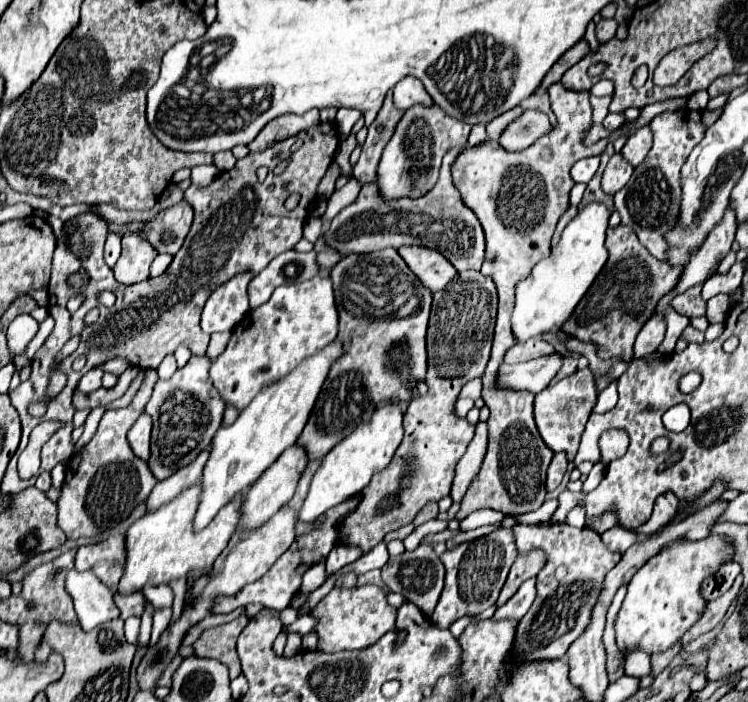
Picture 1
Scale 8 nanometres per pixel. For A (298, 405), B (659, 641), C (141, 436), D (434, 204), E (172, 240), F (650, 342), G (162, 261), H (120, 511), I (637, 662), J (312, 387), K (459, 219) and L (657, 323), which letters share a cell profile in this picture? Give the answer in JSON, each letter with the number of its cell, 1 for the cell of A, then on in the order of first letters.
{"A":1,"B":2,"C":3,"D":4,"E":5,"F":6,"G":7,"H":8,"I":9,"J":1,"K":4,"L":6}

